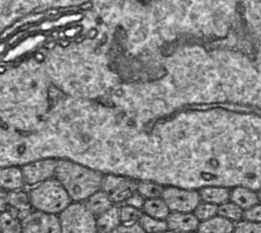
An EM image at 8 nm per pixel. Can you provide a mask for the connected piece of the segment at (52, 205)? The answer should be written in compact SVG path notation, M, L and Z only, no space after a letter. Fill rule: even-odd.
M55 177L27 188L27 191L32 207L46 213L58 215L72 202L65 187Z

